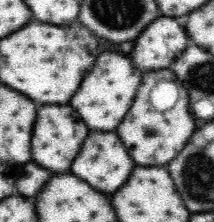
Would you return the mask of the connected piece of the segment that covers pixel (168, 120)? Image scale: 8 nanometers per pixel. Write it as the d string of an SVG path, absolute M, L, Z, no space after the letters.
M162 69L162 71L154 71L154 73L146 73L142 79L142 85L138 89L136 101L132 103L132 109L128 111L128 115L124 117L124 123L120 123L120 127L116 129L116 133L120 135L122 143L128 147L128 153L132 155L132 159L138 165L166 165L168 161L172 161L188 143L188 139L192 137L196 123L192 119L193 114L188 107L188 95L180 95L180 103L176 103L176 107L172 107L170 111L158 113L156 107L152 107L152 95L150 91L160 83L160 81L170 81L176 79L174 73L170 69Z

